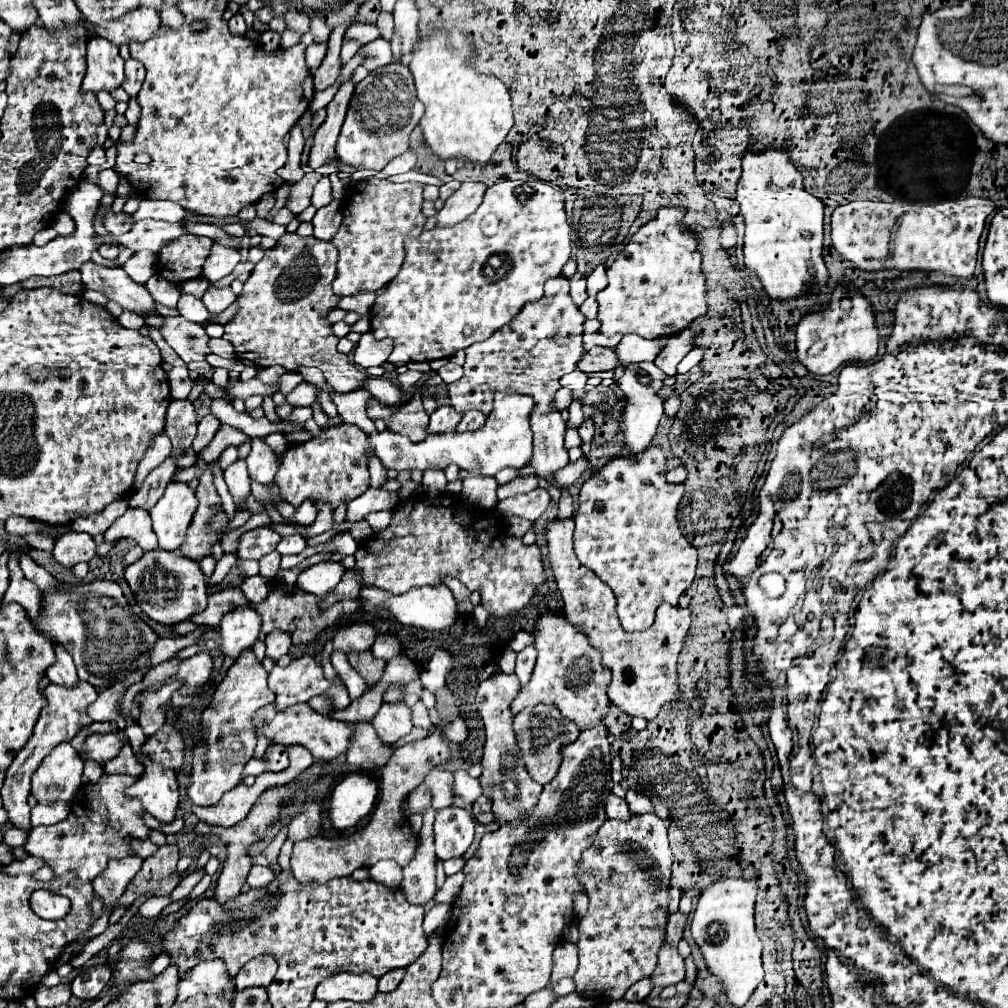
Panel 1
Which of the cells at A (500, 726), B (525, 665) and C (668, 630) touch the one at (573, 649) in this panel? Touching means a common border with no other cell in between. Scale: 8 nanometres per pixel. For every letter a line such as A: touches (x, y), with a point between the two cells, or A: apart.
A: touches (513, 701)
B: touches (534, 665)
C: touches (597, 649)

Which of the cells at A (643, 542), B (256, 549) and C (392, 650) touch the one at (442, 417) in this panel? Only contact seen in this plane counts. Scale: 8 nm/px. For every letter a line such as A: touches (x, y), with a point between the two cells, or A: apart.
A: apart
B: apart
C: apart

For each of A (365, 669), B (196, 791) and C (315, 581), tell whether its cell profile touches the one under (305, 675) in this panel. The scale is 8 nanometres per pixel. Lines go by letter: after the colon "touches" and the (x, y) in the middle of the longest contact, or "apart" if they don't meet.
A: apart
B: touches (270, 687)
C: apart

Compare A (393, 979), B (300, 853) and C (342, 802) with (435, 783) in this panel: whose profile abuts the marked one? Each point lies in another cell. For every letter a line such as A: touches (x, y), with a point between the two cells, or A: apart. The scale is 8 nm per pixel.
A: apart
B: touches (428, 773)
C: apart

